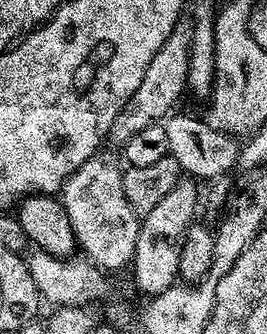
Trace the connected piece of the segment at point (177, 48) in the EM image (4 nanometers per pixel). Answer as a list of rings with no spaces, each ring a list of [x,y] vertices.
[[[182,18],[174,26],[170,38],[166,38],[166,42],[158,50],[158,54],[150,58],[150,66],[146,66],[146,74],[142,74],[142,82],[138,85],[138,90],[130,94],[130,98],[112,123],[110,140],[113,140],[116,146],[122,146],[130,138],[134,138],[134,134],[138,134],[138,130],[142,130],[143,127],[163,121],[179,105],[176,103],[184,92],[184,82],[189,81],[190,78],[188,60],[192,27],[187,19]]]

